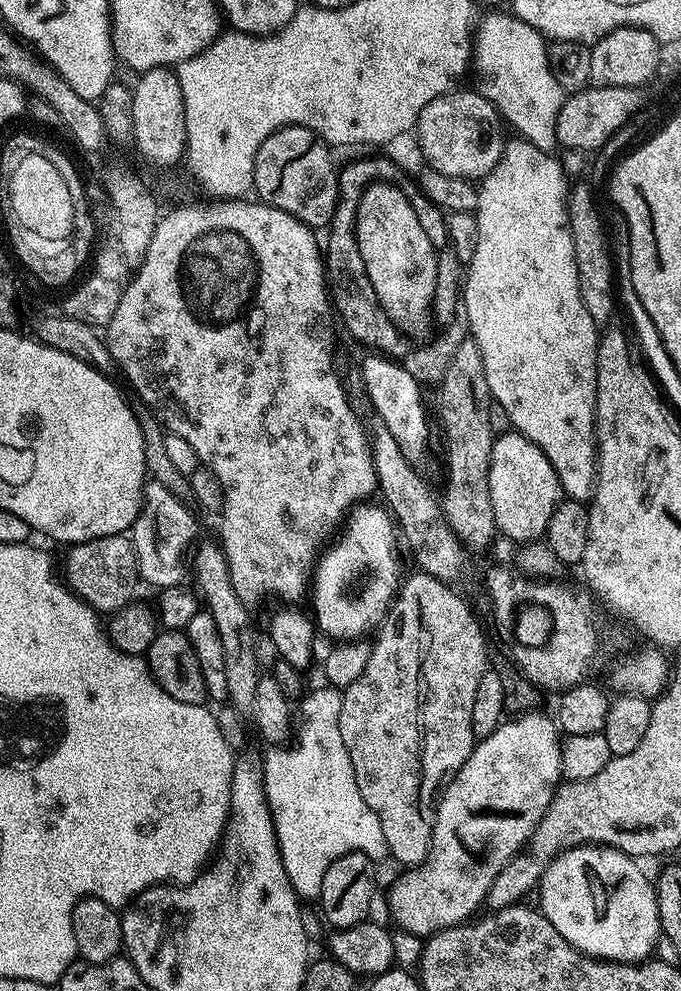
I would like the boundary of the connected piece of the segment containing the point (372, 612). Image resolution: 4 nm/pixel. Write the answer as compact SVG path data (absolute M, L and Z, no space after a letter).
M372 502L353 508L344 534L339 535L317 563L310 581L310 600L312 596L315 627L323 635L325 632L328 636L340 636L336 638L359 637L371 624L376 626L383 621L396 599L402 583L400 566L396 562L398 536L393 517L380 508L375 508Z

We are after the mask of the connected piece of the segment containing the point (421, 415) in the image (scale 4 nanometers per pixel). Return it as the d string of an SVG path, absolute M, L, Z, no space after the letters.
M368 354L360 376L364 379L364 388L368 391L368 400L376 411L375 415L384 423L386 430L394 434L394 442L398 442L409 462L420 466L428 452L428 416L424 413L424 400L420 397L422 384L404 369L403 363L379 354Z

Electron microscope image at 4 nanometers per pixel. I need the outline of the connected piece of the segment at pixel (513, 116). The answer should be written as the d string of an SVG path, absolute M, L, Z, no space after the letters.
M496 12L493 16L486 17L481 24L479 21L475 29L474 72L476 68L476 80L480 83L478 91L495 106L496 111L506 121L507 127L509 124L510 127L517 128L520 131L517 133L534 146L538 146L538 150L555 153L558 148L556 123L566 99L564 87L558 82L558 78L554 78L552 68L548 65L548 44L545 37L514 14L505 12Z

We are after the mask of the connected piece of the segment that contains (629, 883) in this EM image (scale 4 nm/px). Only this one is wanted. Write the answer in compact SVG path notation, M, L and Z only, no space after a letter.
M581 844L567 848L550 862L538 885L540 892L539 911L579 952L595 956L597 960L613 962L639 962L653 955L656 939L661 939L660 907L656 901L653 881L639 868L637 861L616 848Z

